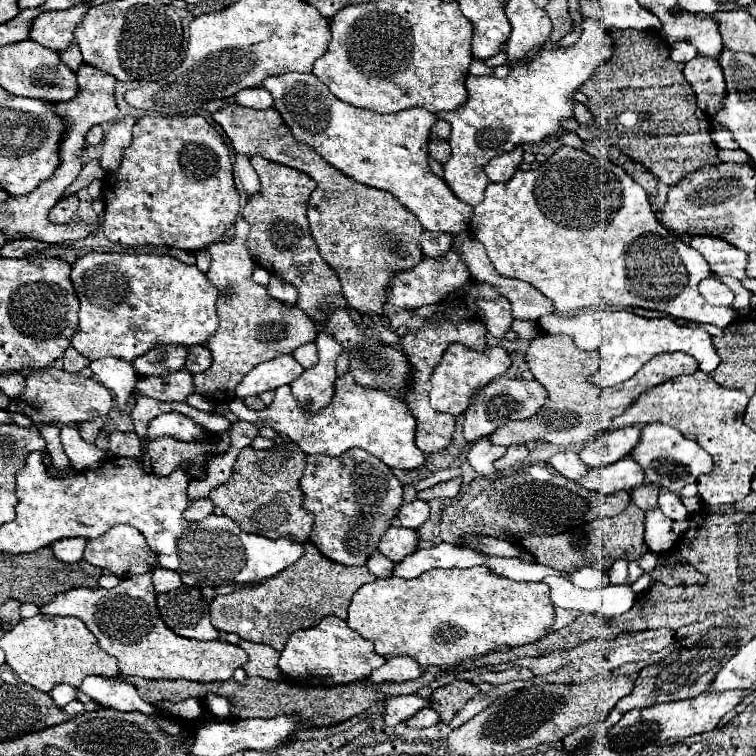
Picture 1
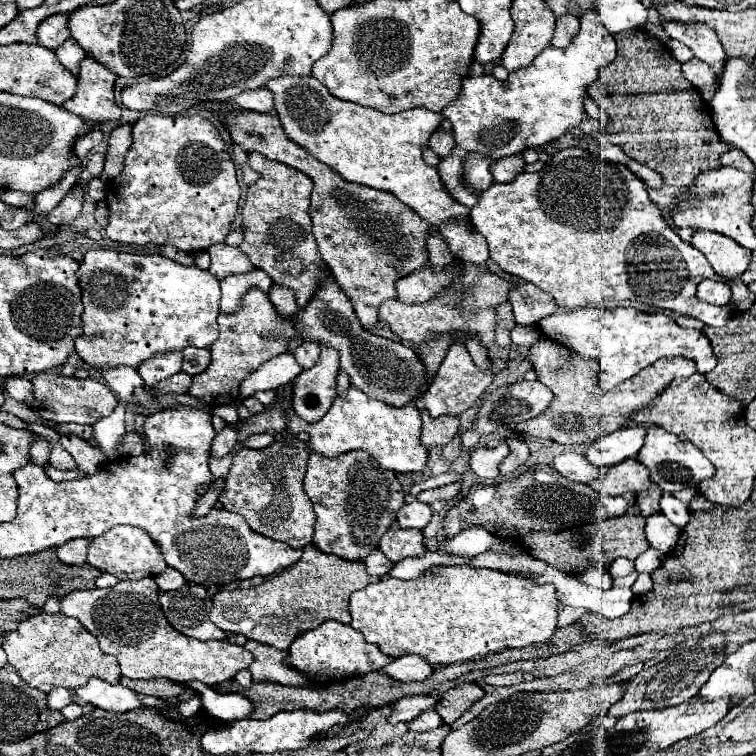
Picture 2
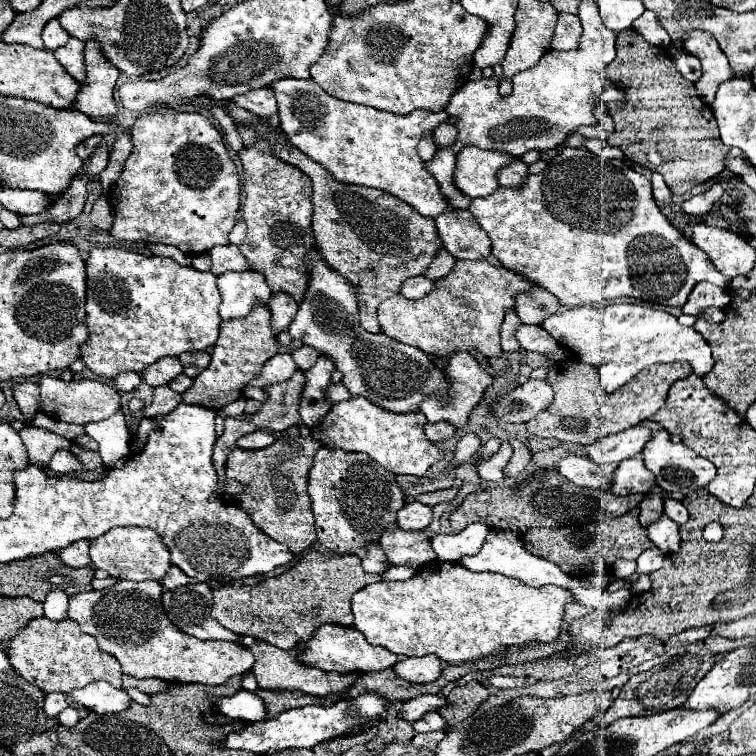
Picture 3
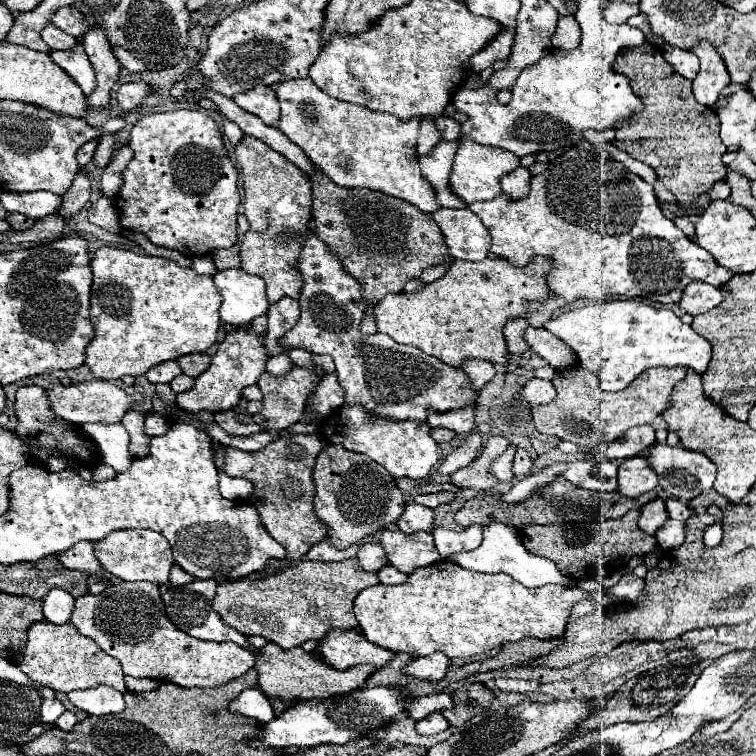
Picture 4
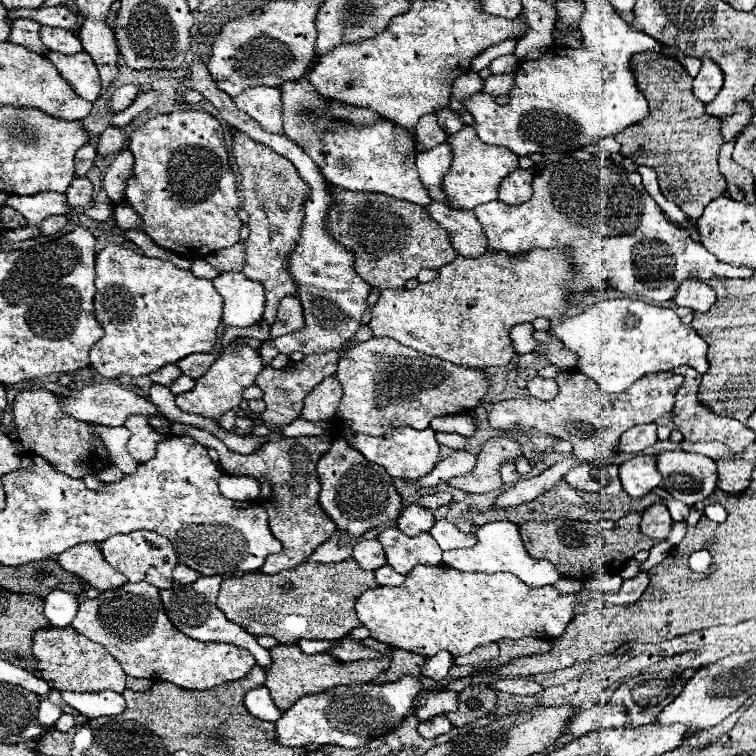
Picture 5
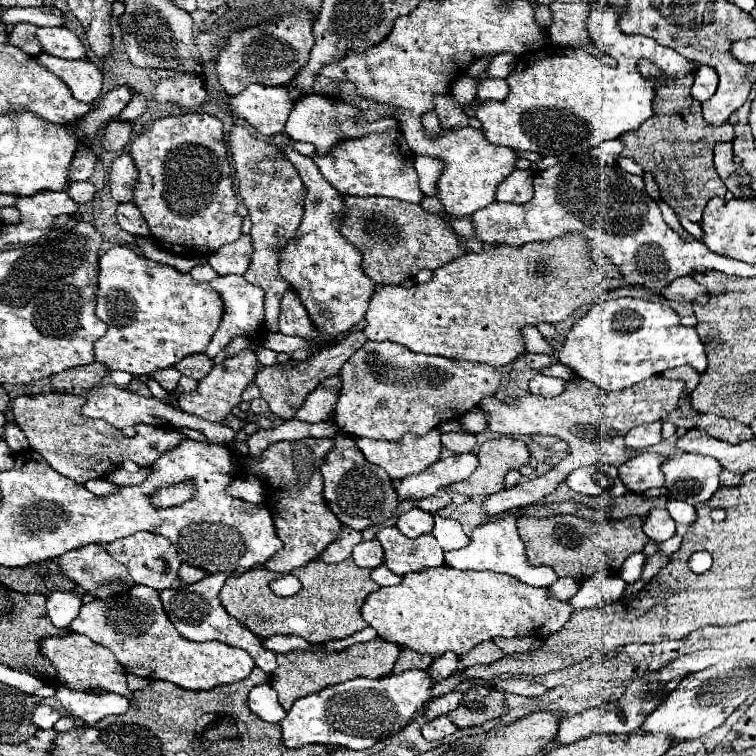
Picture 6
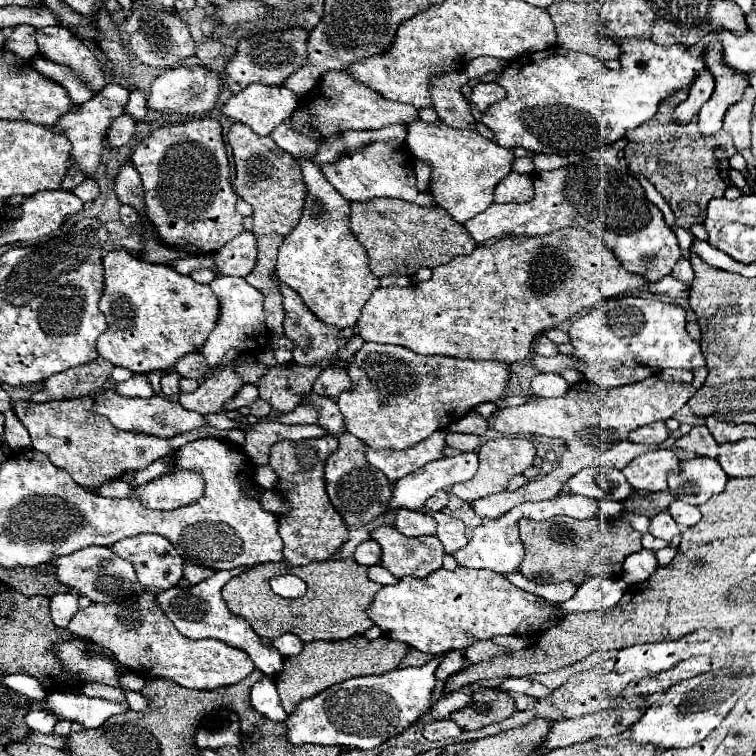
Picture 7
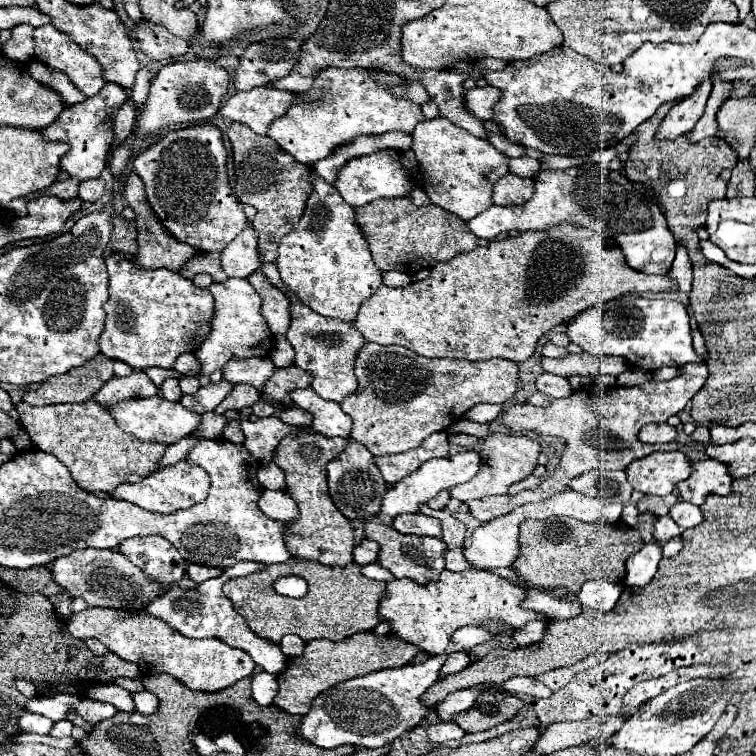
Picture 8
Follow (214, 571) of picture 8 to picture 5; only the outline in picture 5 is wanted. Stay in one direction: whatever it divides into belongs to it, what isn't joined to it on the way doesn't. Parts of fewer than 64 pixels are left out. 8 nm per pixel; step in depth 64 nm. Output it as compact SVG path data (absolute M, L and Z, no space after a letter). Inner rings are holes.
M178 564L178 566L174 568L174 580L180 582L180 584L192 584L192 582L196 582L198 578L200 578L200 572L196 572L196 570L192 570L192 568L184 566L184 564Z

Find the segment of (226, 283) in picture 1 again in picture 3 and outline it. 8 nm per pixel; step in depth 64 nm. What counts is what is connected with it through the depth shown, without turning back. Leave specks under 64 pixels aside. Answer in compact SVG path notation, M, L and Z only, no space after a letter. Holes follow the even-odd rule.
M228 244L228 246L216 246L210 250L210 258L212 258L212 272L216 276L230 272L230 270L246 270L246 260L242 256L242 252L238 250L238 246ZM258 308L252 316L244 320L230 320L220 324L220 338L214 344L210 366L194 378L192 388L182 394L184 404L210 408L214 412L222 410L226 404L238 400L242 396L242 388L248 386L250 380L260 376L262 366L270 360L280 348L276 336L270 330L270 312L268 308Z

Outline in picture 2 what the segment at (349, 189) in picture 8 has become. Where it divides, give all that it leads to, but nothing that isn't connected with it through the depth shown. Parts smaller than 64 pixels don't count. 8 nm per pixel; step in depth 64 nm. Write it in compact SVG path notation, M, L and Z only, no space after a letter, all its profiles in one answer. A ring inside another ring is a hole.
M312 76L274 78L266 86L274 94L276 112L288 138L306 148L316 160L336 170L340 178L392 192L430 226L468 216L470 208L454 202L444 190L438 172L422 160L422 148L444 120L442 114L426 108L414 108L402 114L382 114L374 108L334 98Z

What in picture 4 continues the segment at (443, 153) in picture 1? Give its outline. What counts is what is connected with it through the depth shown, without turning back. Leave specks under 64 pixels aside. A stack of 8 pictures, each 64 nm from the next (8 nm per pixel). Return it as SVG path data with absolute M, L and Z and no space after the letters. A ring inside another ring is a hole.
M438 116L434 122L436 122L438 130L442 132L444 140L458 140L458 136L460 136L460 122L452 120L450 116Z

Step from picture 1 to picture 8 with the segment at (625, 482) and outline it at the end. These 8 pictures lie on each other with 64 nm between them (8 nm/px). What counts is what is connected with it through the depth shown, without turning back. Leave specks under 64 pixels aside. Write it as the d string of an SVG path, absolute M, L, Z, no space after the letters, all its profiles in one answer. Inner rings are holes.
M652 452L646 458L634 460L626 468L626 474L634 490L644 492L644 494L654 494L654 496L668 496L674 492L678 482L690 476L690 470L692 470L692 462L684 452Z

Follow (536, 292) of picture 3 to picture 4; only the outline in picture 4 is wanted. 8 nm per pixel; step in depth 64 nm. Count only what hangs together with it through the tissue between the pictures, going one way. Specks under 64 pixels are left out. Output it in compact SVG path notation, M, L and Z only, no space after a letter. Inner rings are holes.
M554 296L554 298L550 298L550 300L544 302L544 304L530 304L530 314L528 314L530 326L534 326L534 328L544 328L544 324L552 318L552 314L554 314L558 308L562 308L562 306L566 306L566 300L560 298L560 296Z

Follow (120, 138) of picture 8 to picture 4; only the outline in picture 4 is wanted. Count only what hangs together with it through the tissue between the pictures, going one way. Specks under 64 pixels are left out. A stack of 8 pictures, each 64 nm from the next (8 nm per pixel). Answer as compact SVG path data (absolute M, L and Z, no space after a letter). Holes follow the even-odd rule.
M102 134L100 136L100 140L98 140L98 148L96 148L96 154L94 154L94 162L100 166L100 168L104 168L108 162L110 162L110 158L112 158L112 154L114 154L114 148L116 148L116 136L114 134Z

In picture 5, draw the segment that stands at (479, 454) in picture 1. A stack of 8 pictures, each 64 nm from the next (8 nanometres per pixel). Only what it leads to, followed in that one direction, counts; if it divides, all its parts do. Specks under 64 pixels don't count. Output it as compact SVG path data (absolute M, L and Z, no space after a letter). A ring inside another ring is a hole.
M502 464L500 474L502 474L504 484L514 484L514 482L520 480L520 474L516 472L516 466L514 466L514 464Z

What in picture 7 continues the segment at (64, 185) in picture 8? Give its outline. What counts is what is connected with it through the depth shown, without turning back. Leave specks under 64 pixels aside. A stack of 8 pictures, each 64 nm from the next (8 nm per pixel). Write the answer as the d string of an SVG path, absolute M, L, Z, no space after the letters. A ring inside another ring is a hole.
M68 170L68 174L66 174L66 180L62 182L62 186L60 186L60 190L64 190L64 192L72 192L80 182L84 180L84 176L82 174L78 174L76 170Z

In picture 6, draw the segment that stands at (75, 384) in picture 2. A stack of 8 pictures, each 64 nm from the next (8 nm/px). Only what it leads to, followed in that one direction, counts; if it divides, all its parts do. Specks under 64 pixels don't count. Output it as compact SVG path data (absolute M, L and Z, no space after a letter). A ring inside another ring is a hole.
M116 384L110 386L98 386L86 392L88 402L82 408L82 414L88 418L102 418L108 424L112 424L114 428L128 428L128 426L138 426L138 424L146 424L152 428L160 428L160 430L180 430L180 428L192 428L202 432L208 440L216 442L216 444L232 444L234 442L234 430L230 426L222 426L222 424L212 424L196 414L188 414L184 410L180 410L178 406L172 406L168 402L156 400L156 398L144 398L138 394L132 394Z

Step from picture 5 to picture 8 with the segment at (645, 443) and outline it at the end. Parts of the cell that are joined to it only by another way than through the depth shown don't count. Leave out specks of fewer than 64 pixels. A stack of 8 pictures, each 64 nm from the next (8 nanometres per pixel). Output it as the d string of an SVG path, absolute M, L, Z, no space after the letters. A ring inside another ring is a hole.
M668 422L662 424L648 424L640 430L640 440L642 442L652 442L652 444L664 444L664 442L674 442L678 438L678 430L670 426Z

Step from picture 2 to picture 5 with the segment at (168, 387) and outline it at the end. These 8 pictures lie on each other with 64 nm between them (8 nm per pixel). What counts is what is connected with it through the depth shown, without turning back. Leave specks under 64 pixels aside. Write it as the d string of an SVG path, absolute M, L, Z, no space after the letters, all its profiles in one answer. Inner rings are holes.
M182 374L182 376L170 386L170 390L172 390L174 394L184 394L184 392L190 392L190 390L194 388L194 384L196 384L196 382L194 382L192 378L188 378L186 374Z

